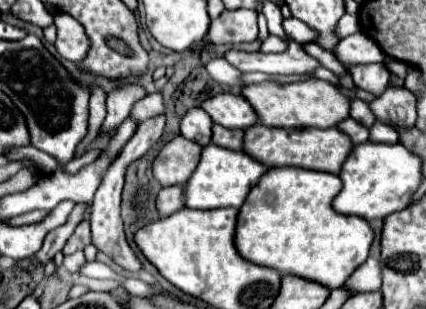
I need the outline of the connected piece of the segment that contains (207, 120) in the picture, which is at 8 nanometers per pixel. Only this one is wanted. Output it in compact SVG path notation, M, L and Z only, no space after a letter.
M192 108L184 118L182 118L182 136L194 142L200 142L202 146L210 144L212 136L212 118L202 110L202 108Z

